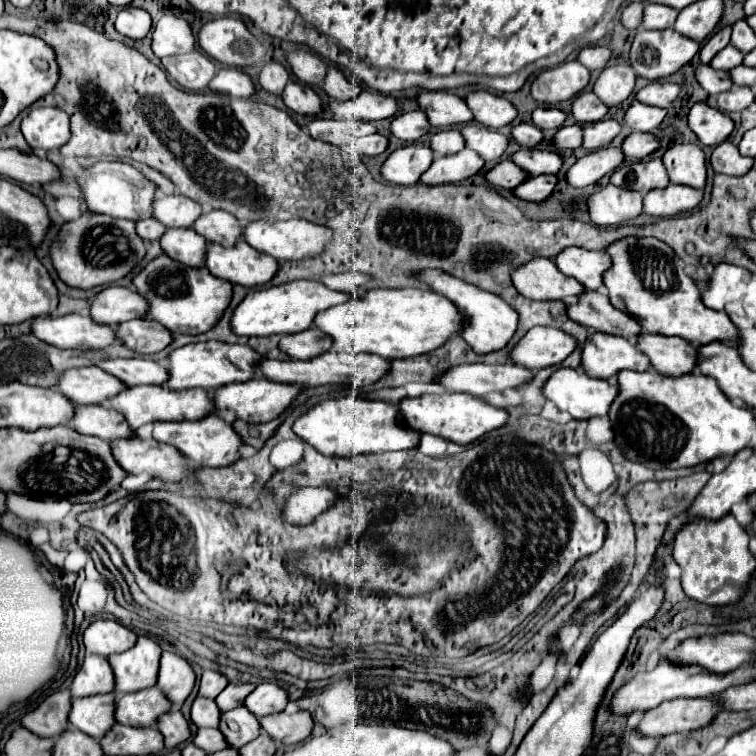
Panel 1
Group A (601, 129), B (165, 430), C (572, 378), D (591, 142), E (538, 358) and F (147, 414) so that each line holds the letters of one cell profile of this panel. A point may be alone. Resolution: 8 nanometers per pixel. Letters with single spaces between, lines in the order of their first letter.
A D
B
C
E
F

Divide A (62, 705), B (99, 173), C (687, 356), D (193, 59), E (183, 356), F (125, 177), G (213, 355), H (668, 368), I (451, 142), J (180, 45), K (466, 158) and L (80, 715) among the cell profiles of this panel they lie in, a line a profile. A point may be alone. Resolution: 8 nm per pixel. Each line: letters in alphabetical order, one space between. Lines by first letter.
A
B F
C H
D
E G
I
J
K
L

